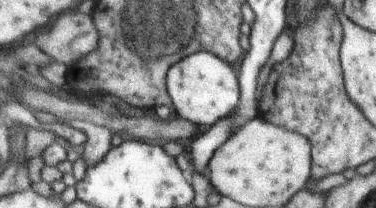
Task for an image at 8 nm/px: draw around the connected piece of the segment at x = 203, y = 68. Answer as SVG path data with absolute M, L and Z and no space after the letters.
M210 51L192 53L170 67L167 84L173 110L187 121L200 126L202 132L212 128L216 120L230 117L239 107L241 99L239 74L236 74L236 70L227 60Z

